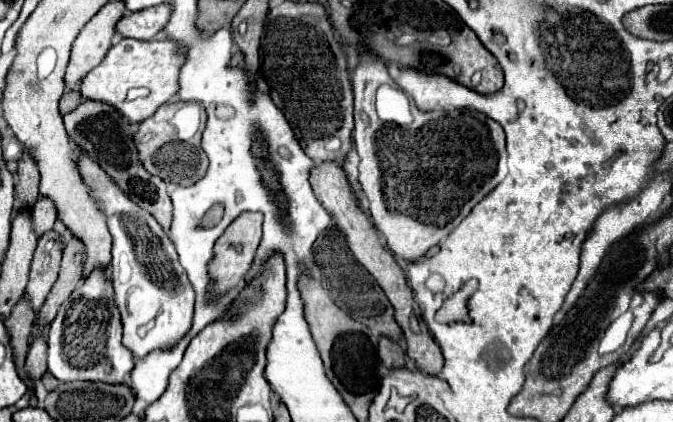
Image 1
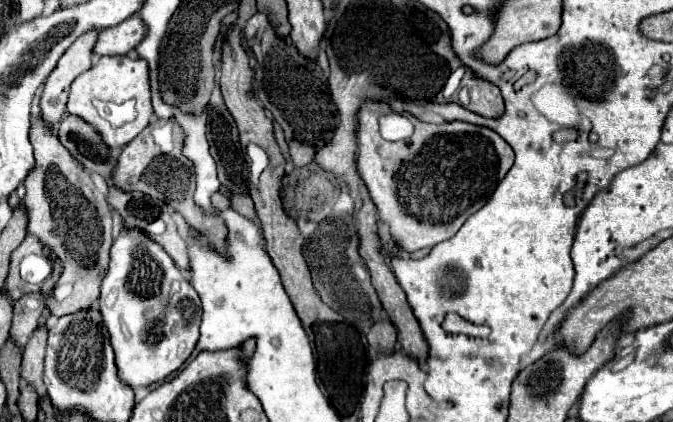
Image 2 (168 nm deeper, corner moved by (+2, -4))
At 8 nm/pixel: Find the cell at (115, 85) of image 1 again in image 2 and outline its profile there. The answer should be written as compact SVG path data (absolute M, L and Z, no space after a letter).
M127 54L101 56L87 72L83 72L71 84L67 112L77 114L89 124L93 124L109 148L125 146L155 116L151 104L151 82L149 82L147 60L131 58Z

